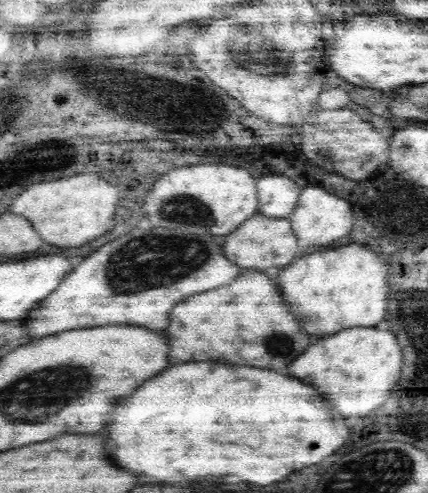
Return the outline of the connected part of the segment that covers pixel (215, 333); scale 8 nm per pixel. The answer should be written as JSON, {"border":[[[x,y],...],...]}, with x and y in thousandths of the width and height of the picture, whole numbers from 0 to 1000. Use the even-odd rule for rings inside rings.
{"border":[[[577,554],[544,574],[512,582],[507,590],[484,590],[479,598],[451,598],[428,615],[414,615],[400,631],[400,655],[381,671],[381,680],[395,688],[395,728],[421,734],[505,734],[544,736],[554,740],[582,740],[582,744],[610,746],[673,761],[675,738],[694,728],[694,722],[708,720],[727,702],[727,684],[701,661],[701,647],[692,639],[675,635],[652,586],[643,574],[619,558],[619,554]]]}

